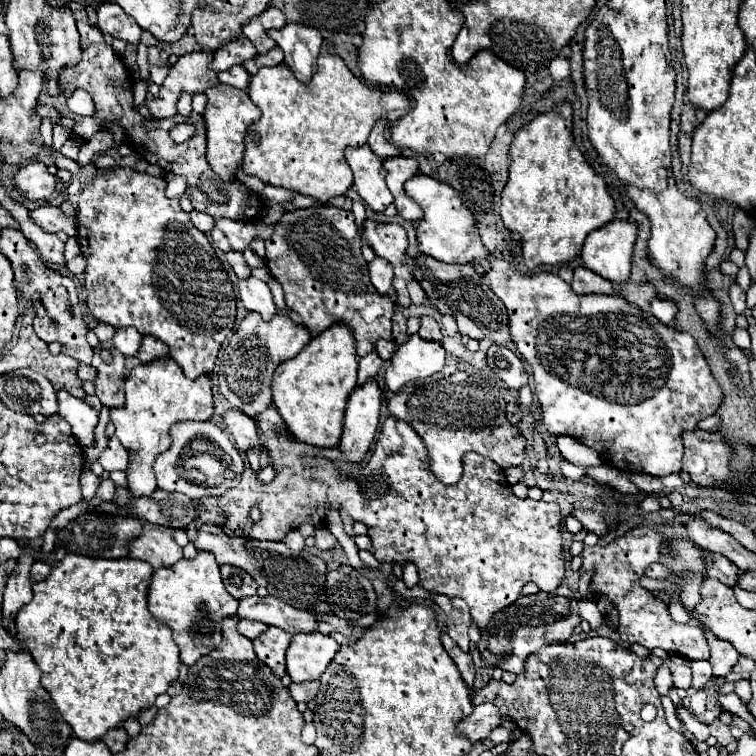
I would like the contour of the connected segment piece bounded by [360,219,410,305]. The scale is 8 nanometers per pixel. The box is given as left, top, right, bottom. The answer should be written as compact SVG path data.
M366 219L360 231L364 243L368 243L378 257L384 257L394 267L394 289L398 295L398 305L410 305L406 289L406 231L398 223L376 223Z

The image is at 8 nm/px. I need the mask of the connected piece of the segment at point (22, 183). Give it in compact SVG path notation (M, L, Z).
M30 161L14 177L16 187L32 201L46 201L56 189L56 177L42 161Z

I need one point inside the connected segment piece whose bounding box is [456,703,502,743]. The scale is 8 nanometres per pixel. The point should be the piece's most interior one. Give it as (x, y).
(484, 718)

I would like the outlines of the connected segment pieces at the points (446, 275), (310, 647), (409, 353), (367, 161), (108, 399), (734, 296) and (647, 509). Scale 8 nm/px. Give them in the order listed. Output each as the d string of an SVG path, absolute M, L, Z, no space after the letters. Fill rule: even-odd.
M418 255L414 265L414 277L420 281L422 289L428 295L428 301L442 313L452 315L458 323L458 329L462 335L468 335L472 339L488 339L496 345L508 345L510 339L510 319L504 303L490 291L486 283L482 283L482 277L476 273L472 263L466 265L448 265L442 261L436 261L428 255Z
M318 631L298 633L286 651L286 671L296 683L320 679L336 651L338 643L330 635Z
M410 335L410 339L390 359L390 367L384 375L386 387L390 391L398 391L408 381L430 377L444 367L444 359L446 353L440 343Z
M368 145L348 147L344 153L346 163L354 173L352 189L358 191L364 203L374 211L384 211L394 201L394 197L384 181L386 171L382 167L382 159L378 159Z
M112 341L98 343L94 347L92 367L96 367L98 371L98 379L94 381L94 385L102 405L108 409L120 407L124 403L124 355L112 345Z
M736 283L730 287L730 299L732 299L732 305L734 305L736 315L744 315L744 311L748 309L746 307L746 293Z
M648 495L648 497L640 499L636 507L638 507L640 511L644 511L644 513L654 513L654 511L658 511L658 509L660 509L660 503L658 503L658 499L656 499L656 497Z

